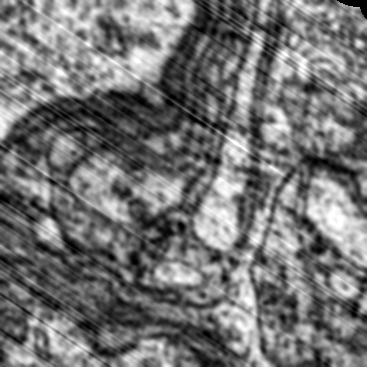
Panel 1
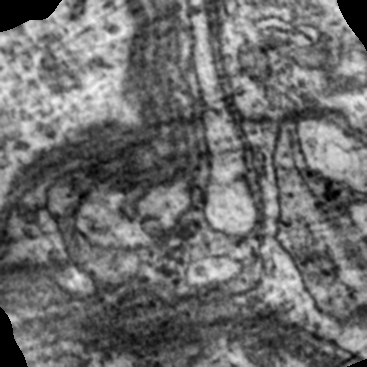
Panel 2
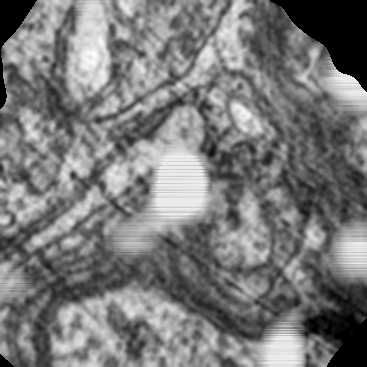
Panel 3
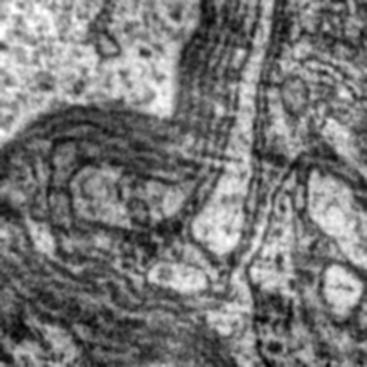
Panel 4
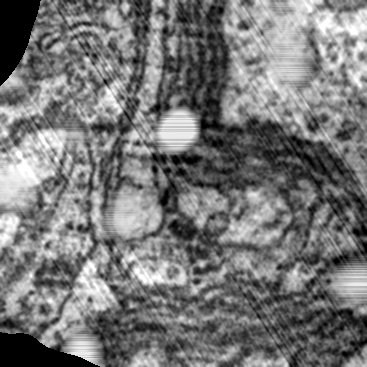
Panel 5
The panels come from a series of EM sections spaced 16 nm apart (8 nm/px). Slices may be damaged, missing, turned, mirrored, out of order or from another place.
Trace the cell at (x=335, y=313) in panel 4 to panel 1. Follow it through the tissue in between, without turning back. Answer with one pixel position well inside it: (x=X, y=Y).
(x=345, y=288)

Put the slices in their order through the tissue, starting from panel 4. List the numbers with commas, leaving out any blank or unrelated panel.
4, 5, 2, 1, 3

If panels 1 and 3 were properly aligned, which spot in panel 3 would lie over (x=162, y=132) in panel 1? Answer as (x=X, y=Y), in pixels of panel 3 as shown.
(x=164, y=236)

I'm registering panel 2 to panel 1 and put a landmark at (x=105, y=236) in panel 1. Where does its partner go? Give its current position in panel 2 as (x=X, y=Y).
(x=130, y=261)

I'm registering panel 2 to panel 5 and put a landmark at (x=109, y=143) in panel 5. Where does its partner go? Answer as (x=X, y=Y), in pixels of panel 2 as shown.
(x=255, y=139)

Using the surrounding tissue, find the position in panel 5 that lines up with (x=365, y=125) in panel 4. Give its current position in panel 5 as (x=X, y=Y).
(x=29, y=70)

